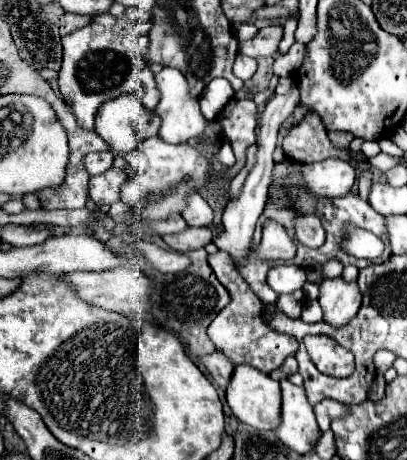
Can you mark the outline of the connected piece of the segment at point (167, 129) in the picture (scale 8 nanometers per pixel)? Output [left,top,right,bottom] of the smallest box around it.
[155,68,205,144]

